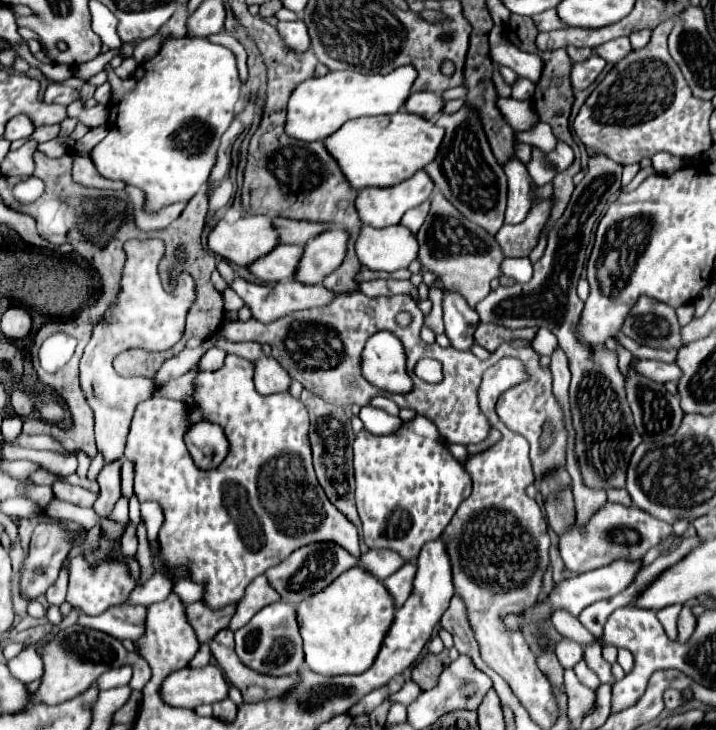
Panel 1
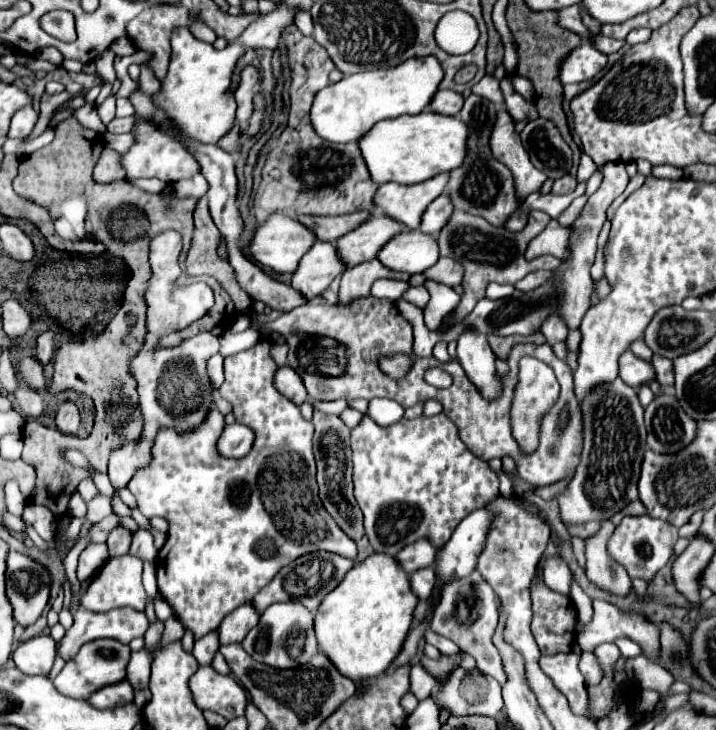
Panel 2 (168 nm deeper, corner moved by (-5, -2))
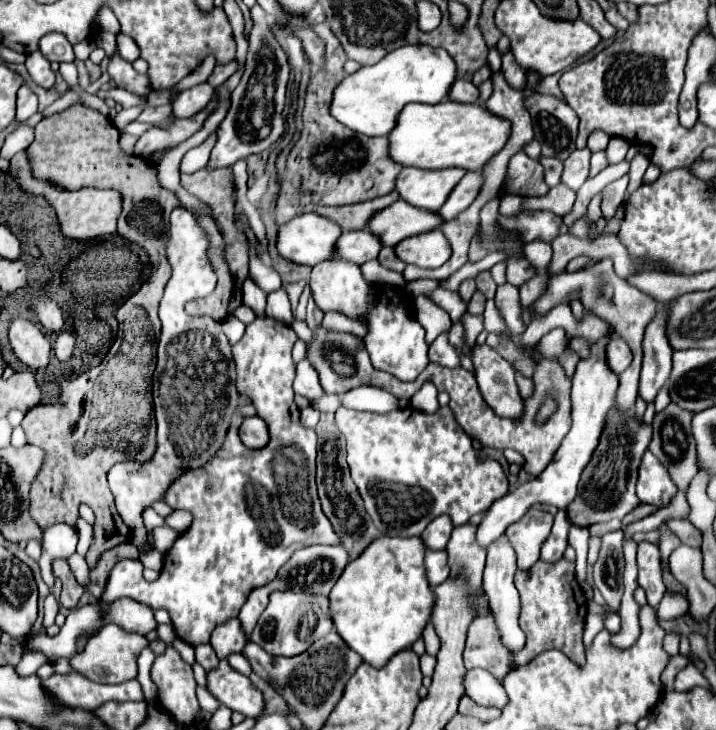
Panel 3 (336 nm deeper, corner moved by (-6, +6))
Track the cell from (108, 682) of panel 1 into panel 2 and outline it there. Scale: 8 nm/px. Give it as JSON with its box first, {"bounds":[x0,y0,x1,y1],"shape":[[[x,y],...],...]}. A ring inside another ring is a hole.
{"bounds":[87,680,133,710],"shape":[[[123,680],[119,684],[105,686],[105,688],[97,690],[95,694],[91,694],[87,702],[91,706],[97,706],[99,710],[107,710],[107,708],[115,708],[115,706],[121,706],[121,704],[129,704],[129,702],[133,702],[133,686],[127,680]]]}

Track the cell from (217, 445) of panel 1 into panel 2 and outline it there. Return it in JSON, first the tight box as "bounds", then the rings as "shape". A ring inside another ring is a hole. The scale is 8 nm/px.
{"bounds":[217,424,255,458],"shape":[[[231,424],[231,426],[225,426],[217,442],[217,448],[225,458],[243,458],[251,452],[253,440],[255,440],[255,434],[249,426]]]}

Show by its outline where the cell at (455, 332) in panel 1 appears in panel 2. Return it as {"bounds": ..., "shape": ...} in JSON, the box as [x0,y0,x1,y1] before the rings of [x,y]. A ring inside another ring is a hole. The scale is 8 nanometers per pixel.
{"bounds":[457,332,503,400],"shape":[[[465,332],[457,340],[457,360],[461,362],[467,378],[477,386],[487,400],[501,394],[503,382],[495,368],[495,354],[487,342],[487,336],[477,332]]]}

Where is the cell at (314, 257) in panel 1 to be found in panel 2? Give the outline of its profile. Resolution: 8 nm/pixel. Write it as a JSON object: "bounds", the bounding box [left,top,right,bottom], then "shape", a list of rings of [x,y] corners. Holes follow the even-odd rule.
{"bounds":[335,214,409,266],"shape":[[[375,214],[367,222],[363,222],[357,230],[341,236],[335,244],[341,258],[347,262],[347,266],[355,266],[377,258],[377,252],[395,234],[401,234],[401,232],[409,232],[409,230],[401,226],[401,222],[387,218],[387,214]]]}

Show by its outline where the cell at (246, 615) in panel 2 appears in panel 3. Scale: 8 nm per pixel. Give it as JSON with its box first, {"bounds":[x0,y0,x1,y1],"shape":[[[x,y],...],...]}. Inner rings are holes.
{"bounds":[210,618,248,658],"shape":[[[230,618],[228,622],[222,622],[222,626],[216,626],[210,644],[216,650],[218,658],[226,658],[232,652],[242,652],[244,644],[248,642],[244,636],[246,634],[242,630],[242,622],[238,622],[238,618]]]}

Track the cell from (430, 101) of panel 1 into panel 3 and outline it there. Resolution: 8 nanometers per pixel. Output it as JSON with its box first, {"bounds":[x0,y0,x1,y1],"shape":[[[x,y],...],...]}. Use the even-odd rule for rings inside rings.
{"bounds":[448,78,478,102],"shape":[[[458,78],[458,80],[452,84],[452,88],[450,88],[450,92],[448,92],[448,98],[454,100],[454,102],[476,102],[476,98],[478,98],[478,88],[476,88],[472,82]]]}

